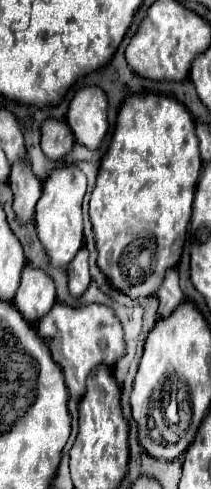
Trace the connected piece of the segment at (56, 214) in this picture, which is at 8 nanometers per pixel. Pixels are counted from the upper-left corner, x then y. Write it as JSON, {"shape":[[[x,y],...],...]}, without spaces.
{"shape":[[[59,167],[43,183],[43,193],[35,209],[35,225],[39,239],[51,261],[59,267],[67,267],[79,247],[83,245],[83,223],[81,223],[81,201],[87,189],[85,175],[77,167]]]}

